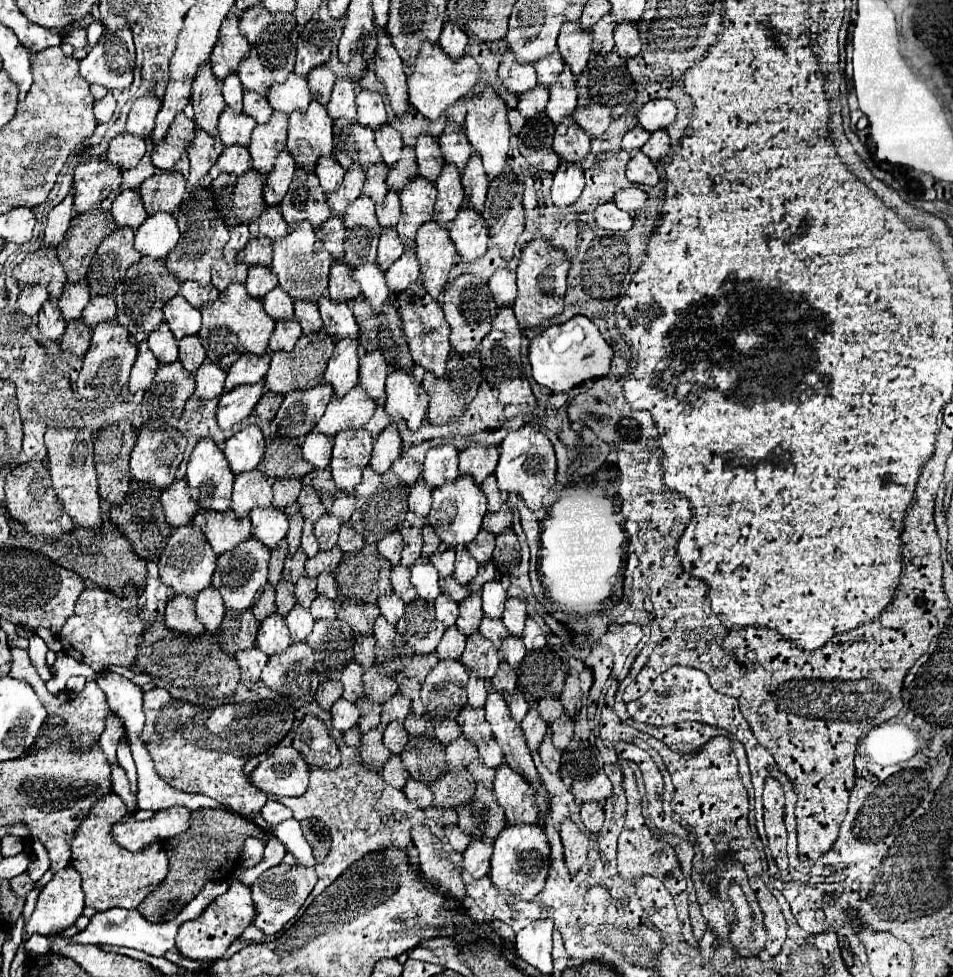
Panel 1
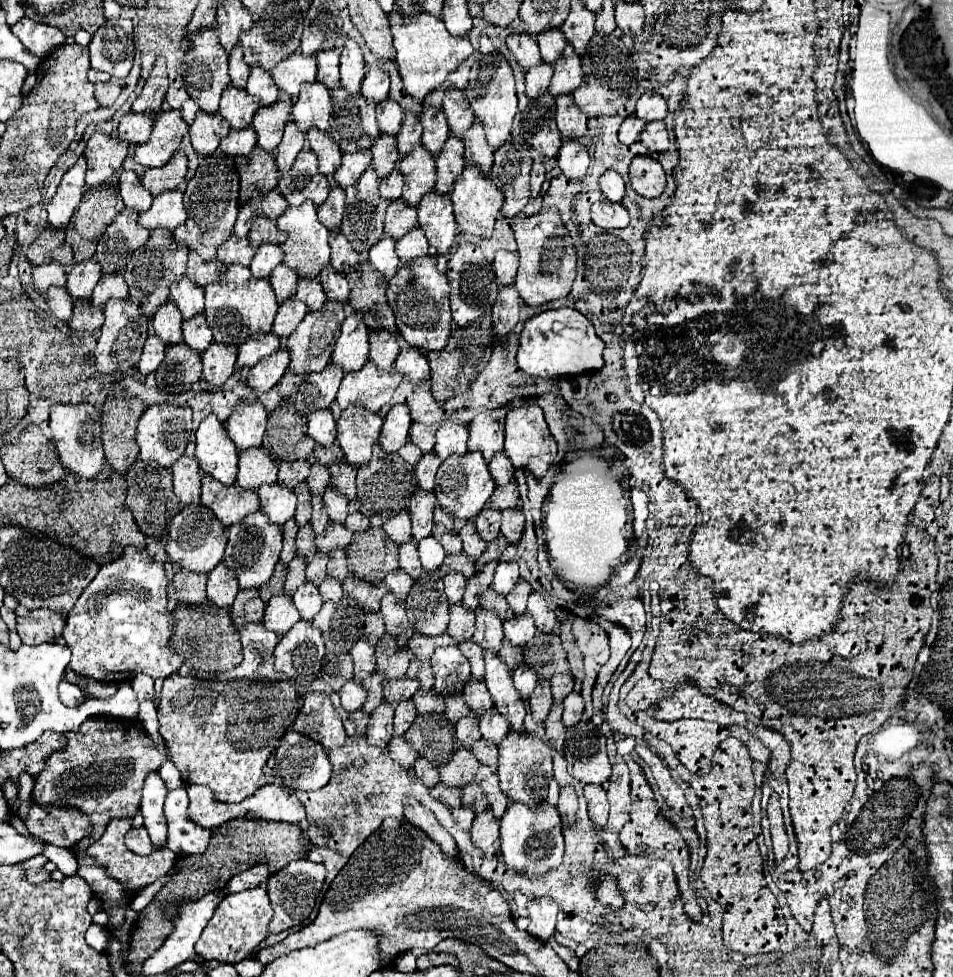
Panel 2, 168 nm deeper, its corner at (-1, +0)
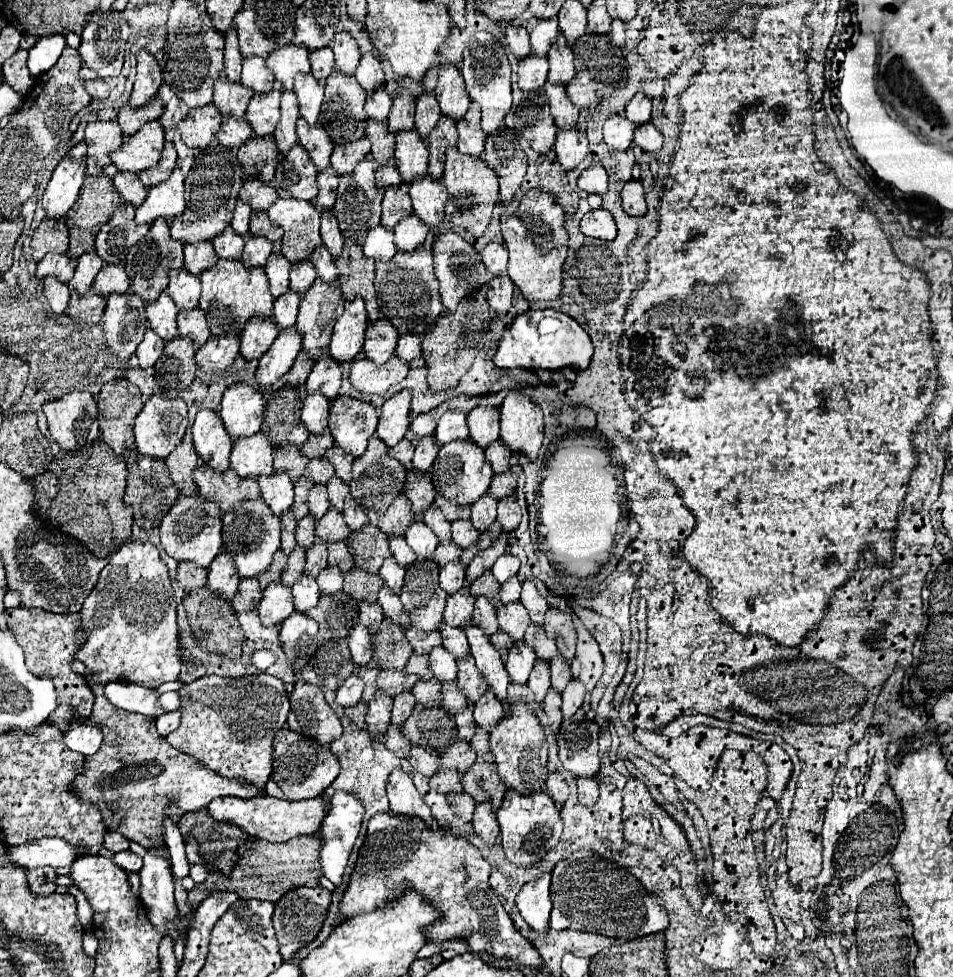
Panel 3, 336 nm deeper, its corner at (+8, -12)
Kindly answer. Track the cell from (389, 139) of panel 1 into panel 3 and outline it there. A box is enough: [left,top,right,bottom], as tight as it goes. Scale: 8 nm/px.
[365,87,391,123]

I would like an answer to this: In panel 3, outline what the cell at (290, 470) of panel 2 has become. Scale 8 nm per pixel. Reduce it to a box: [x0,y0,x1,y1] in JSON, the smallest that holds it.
[273,447,309,483]

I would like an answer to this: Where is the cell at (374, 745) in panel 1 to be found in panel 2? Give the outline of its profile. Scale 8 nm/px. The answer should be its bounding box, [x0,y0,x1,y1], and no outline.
[366,703,394,747]

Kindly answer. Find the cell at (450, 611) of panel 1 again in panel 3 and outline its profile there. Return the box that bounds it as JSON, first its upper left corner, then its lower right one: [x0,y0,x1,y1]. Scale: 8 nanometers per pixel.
[439,563,465,595]

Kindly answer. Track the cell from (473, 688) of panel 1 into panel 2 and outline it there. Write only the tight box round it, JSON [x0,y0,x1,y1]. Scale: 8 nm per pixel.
[458,639,484,677]

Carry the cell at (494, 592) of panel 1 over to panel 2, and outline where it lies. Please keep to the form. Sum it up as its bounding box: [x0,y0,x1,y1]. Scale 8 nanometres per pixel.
[492,561,520,595]

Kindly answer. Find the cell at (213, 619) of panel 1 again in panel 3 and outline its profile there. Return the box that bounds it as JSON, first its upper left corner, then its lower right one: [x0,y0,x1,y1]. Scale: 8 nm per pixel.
[207,553,239,599]

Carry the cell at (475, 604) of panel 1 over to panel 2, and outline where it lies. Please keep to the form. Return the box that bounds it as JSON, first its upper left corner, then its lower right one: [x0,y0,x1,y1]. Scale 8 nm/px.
[462,561,498,611]

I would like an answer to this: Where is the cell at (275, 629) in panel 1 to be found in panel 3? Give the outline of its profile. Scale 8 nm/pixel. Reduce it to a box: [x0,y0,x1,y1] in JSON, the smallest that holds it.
[257,583,293,627]

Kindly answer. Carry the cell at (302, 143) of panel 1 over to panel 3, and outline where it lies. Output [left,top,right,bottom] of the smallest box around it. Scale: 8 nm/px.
[295,75,323,125]

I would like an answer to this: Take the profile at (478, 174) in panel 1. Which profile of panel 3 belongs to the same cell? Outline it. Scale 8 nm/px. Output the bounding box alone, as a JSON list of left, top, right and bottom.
[457,105,485,159]

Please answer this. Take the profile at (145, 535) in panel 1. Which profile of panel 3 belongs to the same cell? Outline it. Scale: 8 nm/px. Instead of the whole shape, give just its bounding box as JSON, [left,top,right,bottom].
[125,451,179,529]

